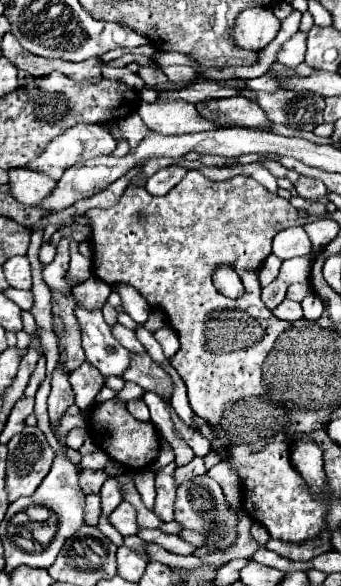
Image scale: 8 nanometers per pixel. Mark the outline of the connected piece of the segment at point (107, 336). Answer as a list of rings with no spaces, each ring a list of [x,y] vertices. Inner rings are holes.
[[[76,307],[76,317],[82,329],[82,347],[86,359],[104,375],[104,377],[122,377],[130,365],[128,349],[122,349],[110,327],[106,325],[100,311],[86,311],[84,307]]]

